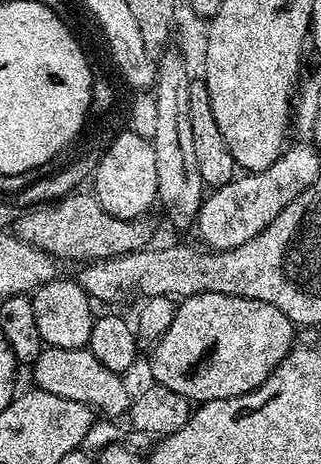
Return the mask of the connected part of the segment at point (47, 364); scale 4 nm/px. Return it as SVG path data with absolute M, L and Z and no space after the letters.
M45 346L41 354L32 362L32 385L43 392L51 392L51 396L63 396L63 400L79 400L93 407L94 411L101 410L106 419L117 420L128 415L131 401L131 390L125 387L126 379L120 374L111 372L95 360L89 349L55 348Z

